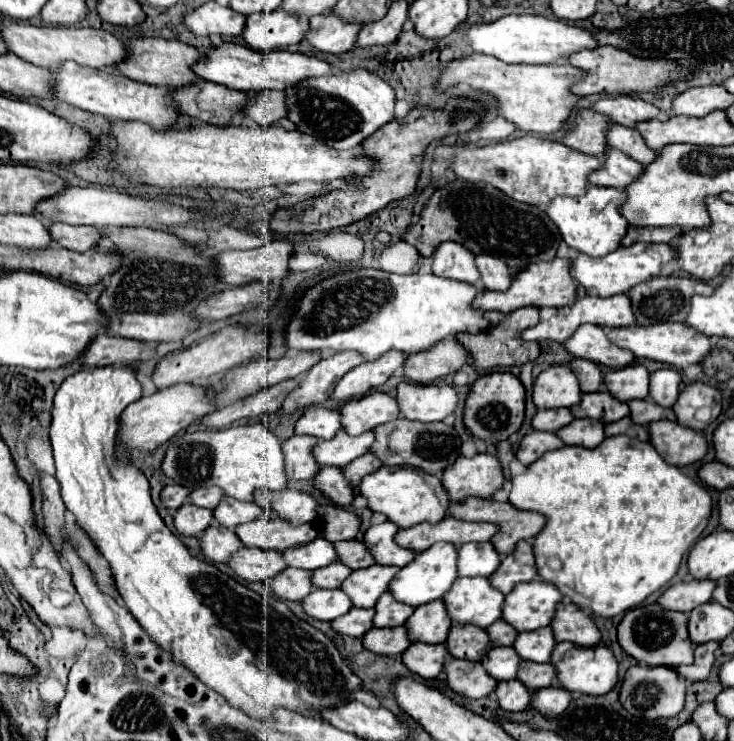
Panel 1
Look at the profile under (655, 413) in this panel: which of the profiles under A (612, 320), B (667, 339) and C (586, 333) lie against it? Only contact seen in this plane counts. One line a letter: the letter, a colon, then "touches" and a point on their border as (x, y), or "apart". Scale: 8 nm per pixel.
A: apart
B: apart
C: apart

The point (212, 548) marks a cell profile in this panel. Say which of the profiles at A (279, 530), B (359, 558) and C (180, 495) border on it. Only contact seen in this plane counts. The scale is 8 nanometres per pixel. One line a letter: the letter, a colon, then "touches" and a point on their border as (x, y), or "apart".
A: touches (237, 538)
B: apart
C: apart

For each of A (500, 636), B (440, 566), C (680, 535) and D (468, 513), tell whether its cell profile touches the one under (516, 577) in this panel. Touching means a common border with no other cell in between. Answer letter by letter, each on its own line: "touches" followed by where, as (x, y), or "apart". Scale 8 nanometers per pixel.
A: apart
B: apart
C: touches (534, 559)
D: touches (516, 545)

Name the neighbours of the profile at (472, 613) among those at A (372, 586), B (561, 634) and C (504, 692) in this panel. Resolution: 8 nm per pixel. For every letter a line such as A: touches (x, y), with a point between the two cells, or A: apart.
A: apart
B: apart
C: apart

